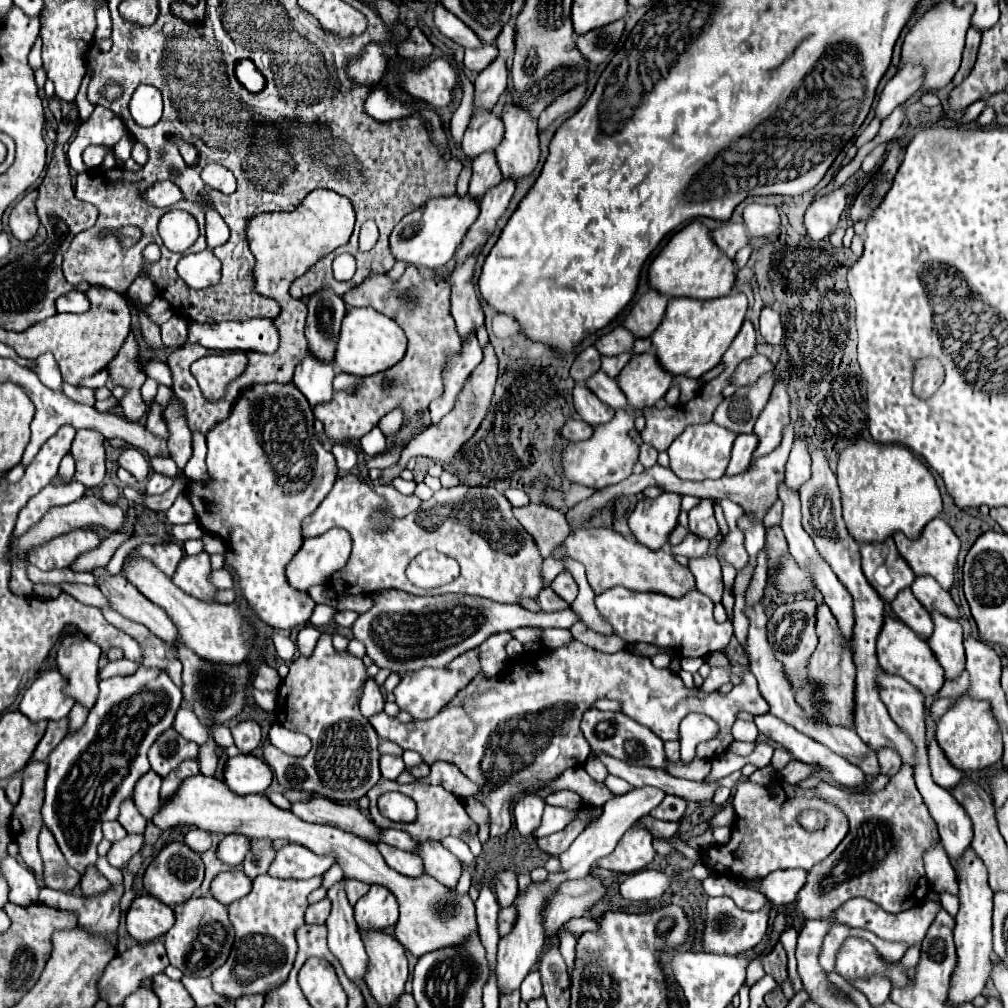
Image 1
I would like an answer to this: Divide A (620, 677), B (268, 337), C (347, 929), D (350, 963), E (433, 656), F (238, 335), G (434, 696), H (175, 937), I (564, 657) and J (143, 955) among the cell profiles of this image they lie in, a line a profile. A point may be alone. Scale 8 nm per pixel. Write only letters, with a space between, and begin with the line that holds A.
A I
B F
C D
E
G
H
J

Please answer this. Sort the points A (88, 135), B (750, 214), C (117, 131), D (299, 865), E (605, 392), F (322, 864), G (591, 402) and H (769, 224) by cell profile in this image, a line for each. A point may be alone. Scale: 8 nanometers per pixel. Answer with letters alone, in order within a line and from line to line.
A C
B H
D F
E
G

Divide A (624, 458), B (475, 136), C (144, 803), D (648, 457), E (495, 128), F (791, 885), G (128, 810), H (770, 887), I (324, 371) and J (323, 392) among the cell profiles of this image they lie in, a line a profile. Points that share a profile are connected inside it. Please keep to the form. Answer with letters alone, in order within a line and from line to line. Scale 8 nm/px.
A
B E
C
D
F H
G
I J

